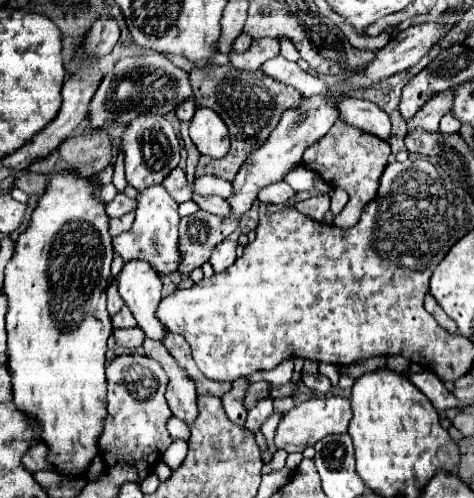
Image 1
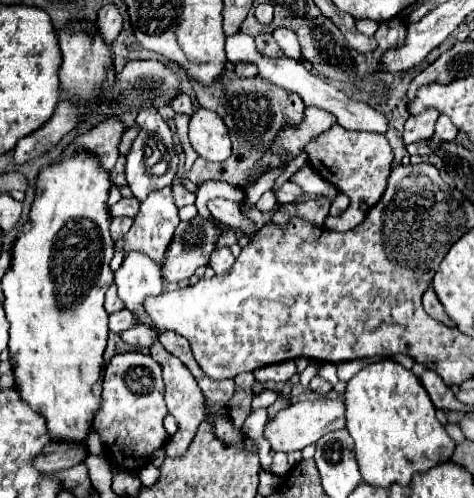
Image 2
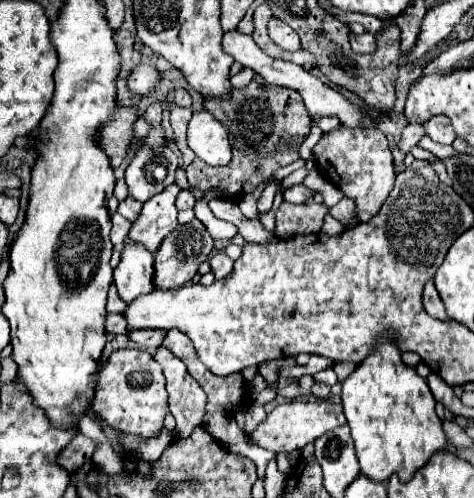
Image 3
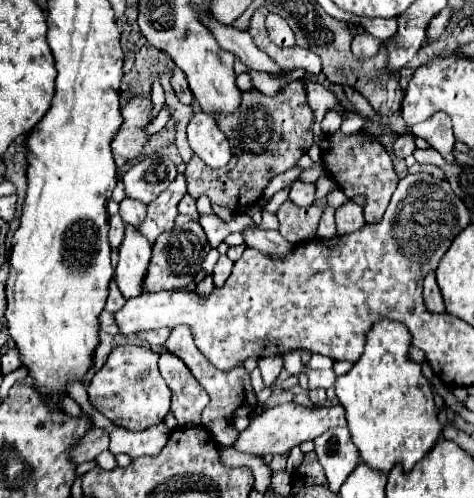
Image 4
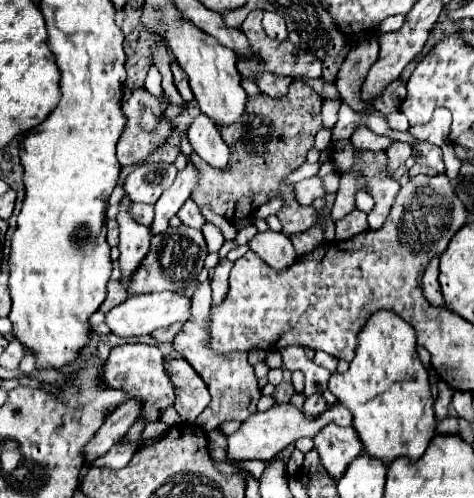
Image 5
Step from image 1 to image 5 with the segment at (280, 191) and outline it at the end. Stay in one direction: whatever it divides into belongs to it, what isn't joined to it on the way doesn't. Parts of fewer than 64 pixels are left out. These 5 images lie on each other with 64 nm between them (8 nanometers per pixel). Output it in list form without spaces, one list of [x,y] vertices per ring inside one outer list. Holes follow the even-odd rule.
[[[318,176],[302,180],[302,182],[294,184],[294,188],[296,188],[298,202],[304,204],[304,206],[310,206],[316,198],[326,198],[326,190],[324,190],[322,178],[318,178]]]

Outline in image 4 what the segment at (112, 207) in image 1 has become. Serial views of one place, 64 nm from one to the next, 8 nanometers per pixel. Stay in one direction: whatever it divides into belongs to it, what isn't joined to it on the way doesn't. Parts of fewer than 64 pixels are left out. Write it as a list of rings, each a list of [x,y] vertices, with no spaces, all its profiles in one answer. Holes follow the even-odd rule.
[[[124,198],[120,202],[120,216],[122,216],[122,220],[128,222],[128,224],[134,224],[134,226],[138,226],[144,220],[146,210],[148,210],[146,204],[140,204],[140,202],[132,200],[132,198]]]

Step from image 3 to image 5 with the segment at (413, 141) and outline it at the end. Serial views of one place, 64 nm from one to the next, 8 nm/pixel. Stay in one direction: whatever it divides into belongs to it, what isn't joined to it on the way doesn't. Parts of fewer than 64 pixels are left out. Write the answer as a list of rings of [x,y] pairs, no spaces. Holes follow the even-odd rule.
[[[398,142],[398,144],[392,144],[388,150],[386,150],[386,172],[388,176],[394,176],[394,172],[410,158],[412,154],[412,146],[406,144],[406,142]]]

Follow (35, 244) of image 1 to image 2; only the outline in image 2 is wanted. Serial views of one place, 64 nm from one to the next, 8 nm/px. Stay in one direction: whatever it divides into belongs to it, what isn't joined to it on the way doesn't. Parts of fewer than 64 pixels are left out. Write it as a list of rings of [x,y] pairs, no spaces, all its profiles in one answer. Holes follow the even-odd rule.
[[[76,152],[76,156],[68,156],[68,160],[60,160],[54,164],[44,166],[38,172],[36,178],[36,196],[30,208],[30,218],[28,224],[24,224],[18,232],[18,238],[12,246],[12,266],[8,268],[8,272],[2,278],[2,288],[4,288],[4,312],[6,318],[10,322],[10,362],[14,366],[14,378],[16,378],[16,388],[20,390],[22,400],[26,400],[34,412],[42,414],[46,418],[48,424],[48,432],[52,438],[62,438],[62,440],[86,440],[88,430],[92,426],[92,418],[96,414],[96,410],[100,408],[100,384],[102,384],[102,368],[104,368],[104,348],[106,348],[106,340],[108,340],[108,312],[104,310],[104,294],[108,290],[108,286],[114,282],[116,276],[116,286],[118,286],[118,296],[122,298],[122,302],[126,304],[126,308],[130,312],[136,312],[140,316],[144,316],[144,308],[142,302],[146,296],[156,296],[162,292],[160,288],[160,266],[154,260],[148,260],[148,256],[144,256],[144,252],[126,252],[122,266],[112,274],[110,270],[110,260],[114,256],[114,242],[110,238],[110,212],[108,212],[108,192],[112,188],[112,180],[110,180],[110,172],[106,168],[100,168],[100,160],[96,160],[94,156],[88,156],[88,152]]]

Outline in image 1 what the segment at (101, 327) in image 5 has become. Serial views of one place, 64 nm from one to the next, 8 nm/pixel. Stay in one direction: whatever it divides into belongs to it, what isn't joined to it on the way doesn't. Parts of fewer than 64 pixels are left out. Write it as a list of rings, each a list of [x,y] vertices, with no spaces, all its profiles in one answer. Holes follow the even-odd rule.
[[[124,306],[116,316],[112,316],[112,326],[114,328],[132,328],[132,326],[136,326],[136,320],[134,320],[132,312]]]

